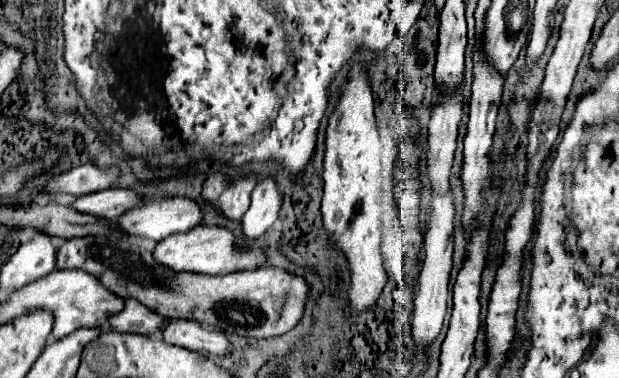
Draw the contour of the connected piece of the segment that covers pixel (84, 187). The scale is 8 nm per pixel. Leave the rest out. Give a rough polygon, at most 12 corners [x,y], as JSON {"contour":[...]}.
{"contour":[[84,163],[38,191],[86,195],[108,189],[118,169]]}

